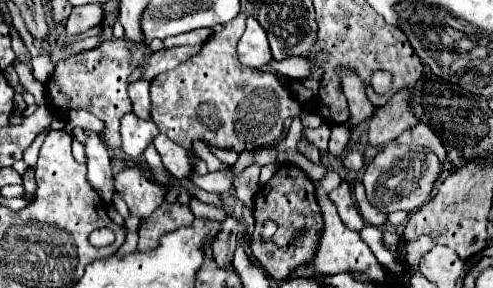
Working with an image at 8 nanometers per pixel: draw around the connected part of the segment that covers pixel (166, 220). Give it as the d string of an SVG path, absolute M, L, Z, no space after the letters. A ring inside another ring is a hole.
M162 203L148 219L142 221L140 225L140 241L138 241L138 249L146 251L146 249L156 249L160 245L160 237L164 237L170 231L176 231L180 227L188 227L194 221L192 211L188 209L188 205L178 205L178 203Z

